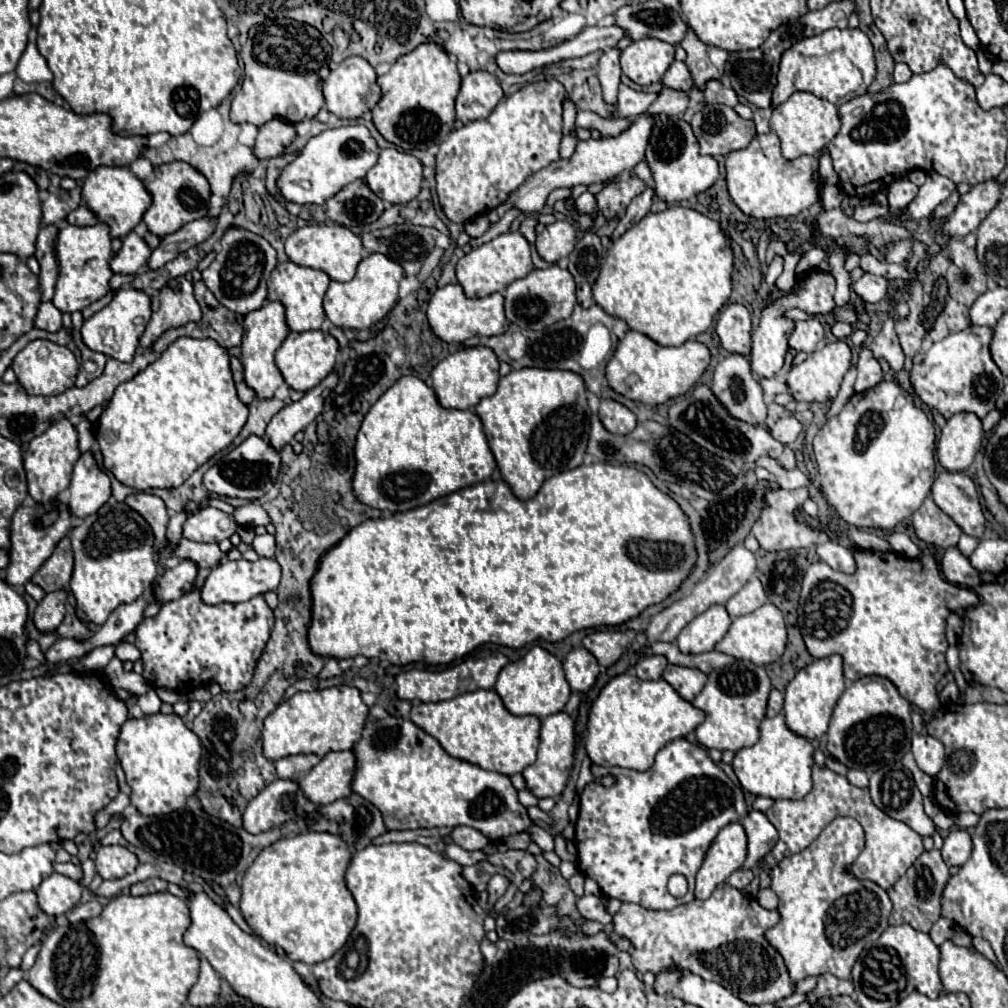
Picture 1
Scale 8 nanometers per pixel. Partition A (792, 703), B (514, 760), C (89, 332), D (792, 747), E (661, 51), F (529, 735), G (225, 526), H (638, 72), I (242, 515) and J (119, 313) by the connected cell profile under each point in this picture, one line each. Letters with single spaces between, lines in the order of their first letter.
A
B F
C J
D
E H
G
I

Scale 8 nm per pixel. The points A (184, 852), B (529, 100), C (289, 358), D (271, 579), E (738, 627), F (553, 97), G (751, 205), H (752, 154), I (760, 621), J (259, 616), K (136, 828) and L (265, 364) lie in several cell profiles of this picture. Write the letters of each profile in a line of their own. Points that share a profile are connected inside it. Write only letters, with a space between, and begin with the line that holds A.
A K
B F
C
D
E I
G H
J
L

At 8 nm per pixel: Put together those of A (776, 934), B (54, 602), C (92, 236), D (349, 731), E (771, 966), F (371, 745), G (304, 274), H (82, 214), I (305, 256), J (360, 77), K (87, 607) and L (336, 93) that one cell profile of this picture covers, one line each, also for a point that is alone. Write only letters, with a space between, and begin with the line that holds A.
A
B
C
D
E
F
G
H
I
J L
K

